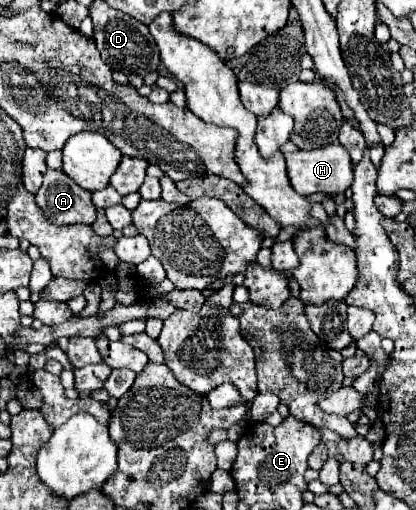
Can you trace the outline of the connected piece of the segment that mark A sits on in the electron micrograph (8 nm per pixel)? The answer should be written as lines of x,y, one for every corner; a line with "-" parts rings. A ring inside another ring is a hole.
48,170
44,174
44,184
36,192
36,204
56,226
92,226
96,220
96,206
92,204
90,192
82,190
64,172

